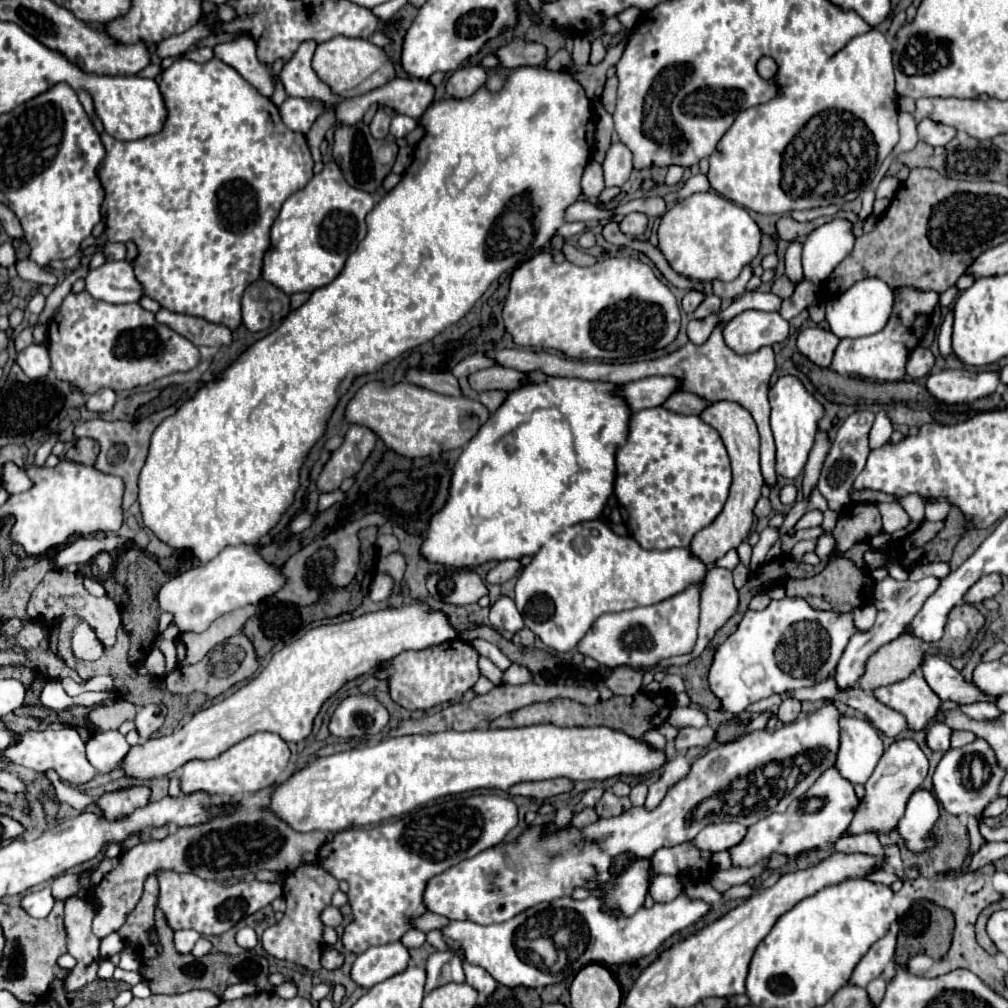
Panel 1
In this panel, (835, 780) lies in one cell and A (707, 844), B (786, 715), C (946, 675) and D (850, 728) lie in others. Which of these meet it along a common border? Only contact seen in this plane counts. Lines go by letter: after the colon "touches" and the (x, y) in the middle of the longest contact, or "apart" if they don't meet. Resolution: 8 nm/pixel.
A: touches (739, 841)
B: apart
C: apart
D: touches (843, 776)

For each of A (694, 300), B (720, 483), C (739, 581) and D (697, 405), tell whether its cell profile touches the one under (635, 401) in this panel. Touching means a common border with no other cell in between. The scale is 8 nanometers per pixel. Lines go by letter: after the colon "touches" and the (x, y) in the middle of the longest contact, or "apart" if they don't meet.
A: apart
B: touches (647, 408)
C: apart
D: touches (670, 396)

